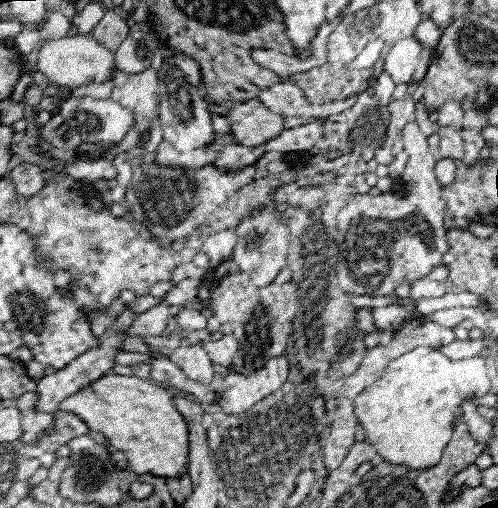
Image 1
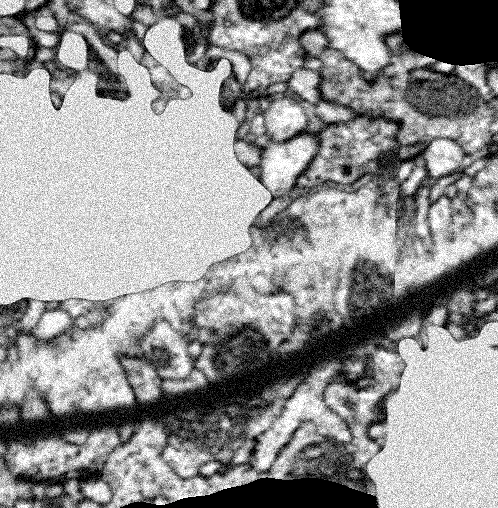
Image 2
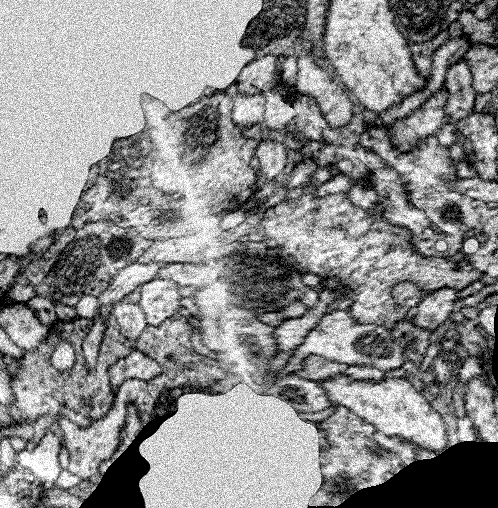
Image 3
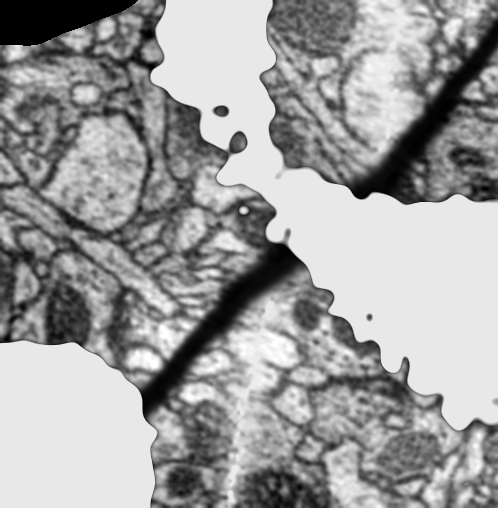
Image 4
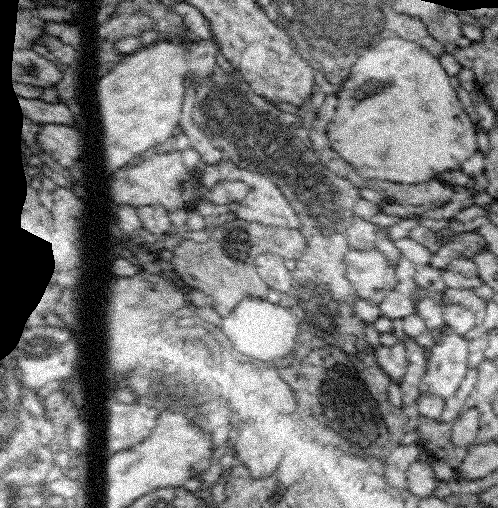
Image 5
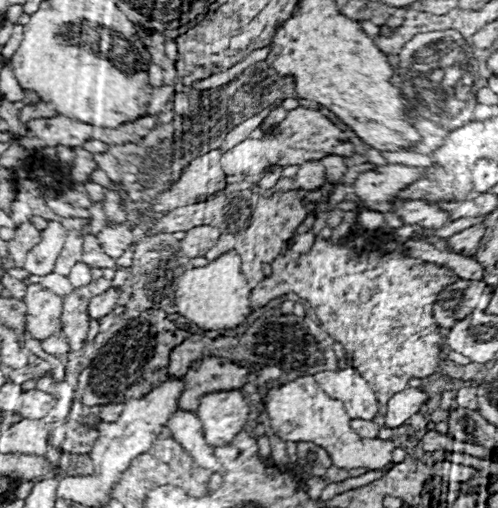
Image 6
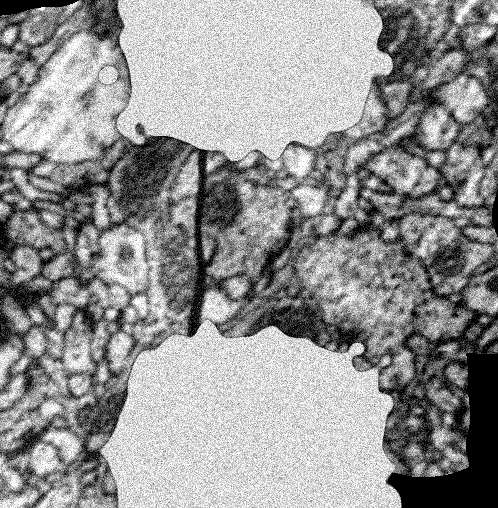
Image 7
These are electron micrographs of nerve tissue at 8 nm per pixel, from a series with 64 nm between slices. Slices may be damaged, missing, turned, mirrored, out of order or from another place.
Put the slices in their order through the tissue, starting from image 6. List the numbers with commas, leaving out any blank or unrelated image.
6, 5, 7, 3, 1, 4, 2

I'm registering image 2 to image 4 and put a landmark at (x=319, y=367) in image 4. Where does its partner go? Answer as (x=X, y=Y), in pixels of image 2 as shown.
(x=346, y=123)

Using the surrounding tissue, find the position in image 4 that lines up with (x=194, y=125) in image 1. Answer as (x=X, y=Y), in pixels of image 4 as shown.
(x=210, y=398)

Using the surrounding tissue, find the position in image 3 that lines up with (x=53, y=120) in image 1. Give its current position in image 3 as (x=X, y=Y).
(x=418, y=348)

